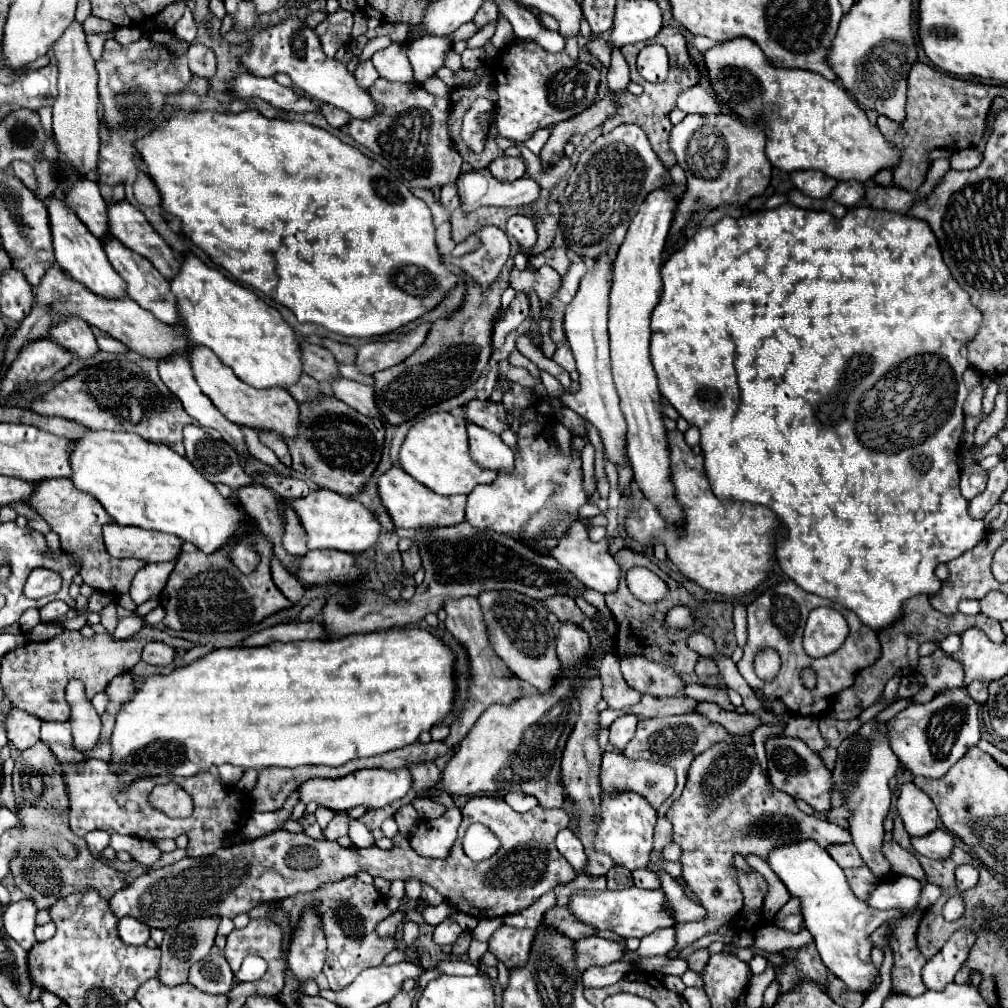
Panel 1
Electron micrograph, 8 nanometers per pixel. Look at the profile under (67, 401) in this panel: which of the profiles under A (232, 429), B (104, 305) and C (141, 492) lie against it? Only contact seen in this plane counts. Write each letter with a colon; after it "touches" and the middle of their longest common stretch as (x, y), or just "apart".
A: touches (172, 392)
B: touches (149, 356)
C: touches (140, 435)

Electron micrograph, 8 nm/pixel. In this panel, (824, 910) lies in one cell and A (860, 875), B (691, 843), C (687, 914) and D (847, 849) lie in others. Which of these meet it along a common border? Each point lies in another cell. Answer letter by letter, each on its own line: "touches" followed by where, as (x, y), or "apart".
A: touches (851, 888)
B: touches (795, 841)
C: apart
D: touches (833, 859)

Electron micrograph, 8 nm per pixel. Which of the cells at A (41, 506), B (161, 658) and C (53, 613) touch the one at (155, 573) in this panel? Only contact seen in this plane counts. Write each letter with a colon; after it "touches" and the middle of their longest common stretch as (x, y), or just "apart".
A: touches (134, 576)
B: apart
C: apart

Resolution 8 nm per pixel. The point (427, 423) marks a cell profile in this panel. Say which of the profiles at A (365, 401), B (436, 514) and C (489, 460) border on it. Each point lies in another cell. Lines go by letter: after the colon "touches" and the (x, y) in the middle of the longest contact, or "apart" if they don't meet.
A: apart
B: touches (426, 486)
C: touches (470, 456)

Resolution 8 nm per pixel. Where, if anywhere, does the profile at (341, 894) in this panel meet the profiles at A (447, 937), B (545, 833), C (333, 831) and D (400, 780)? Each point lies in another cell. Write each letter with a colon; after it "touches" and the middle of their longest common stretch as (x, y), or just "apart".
A: apart
B: touches (316, 888)
C: apart
D: apart

